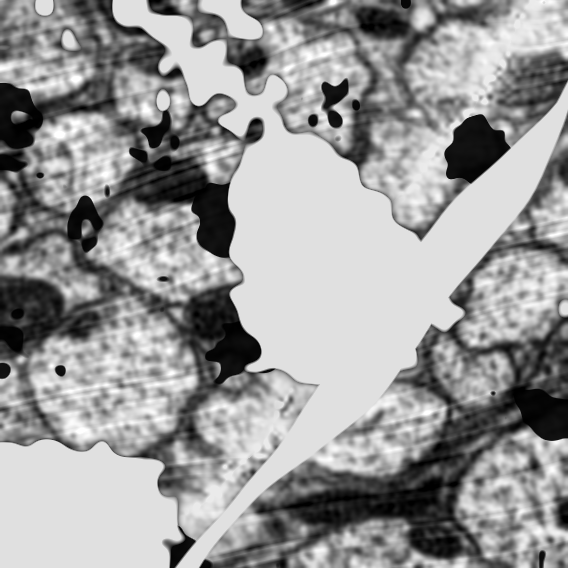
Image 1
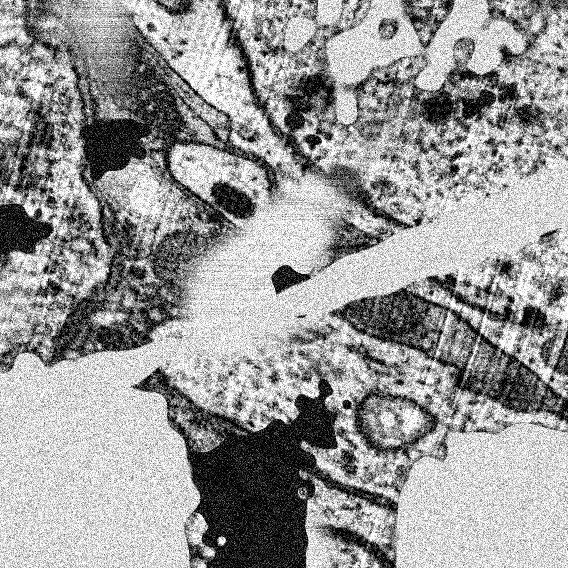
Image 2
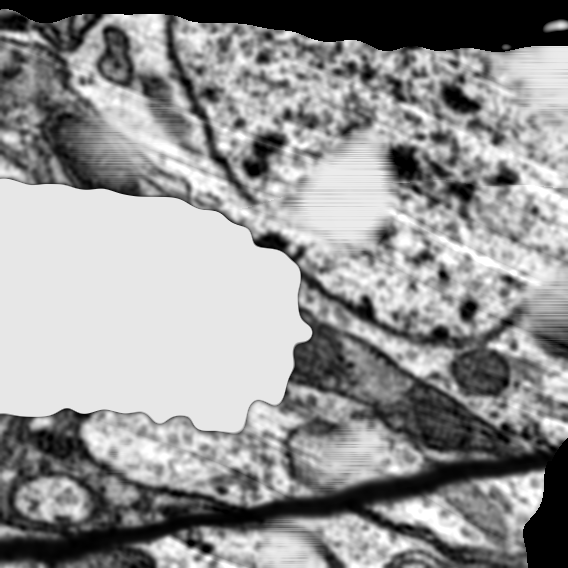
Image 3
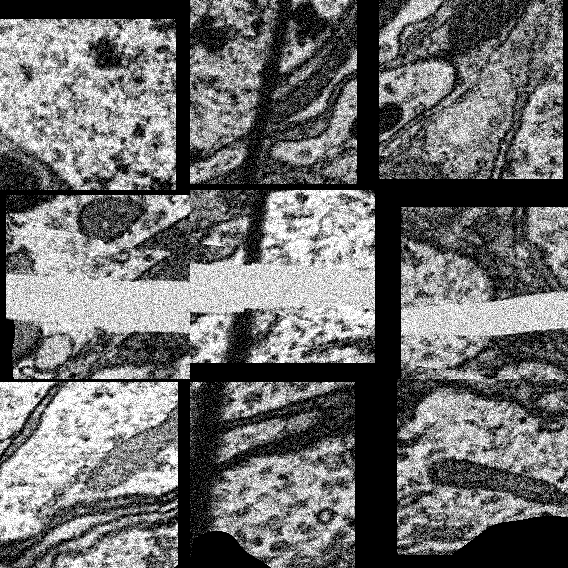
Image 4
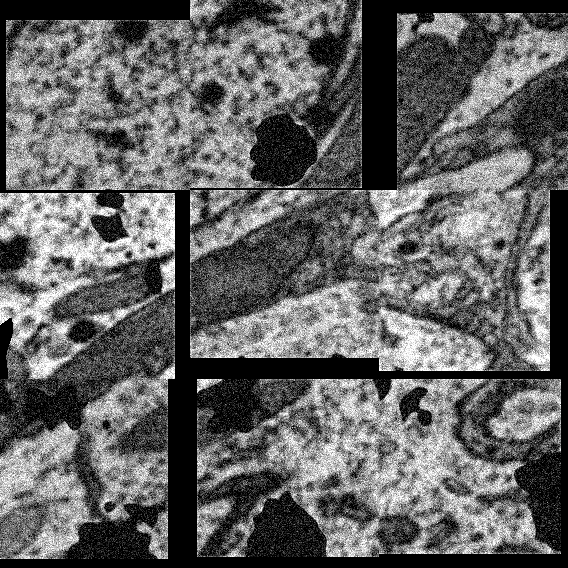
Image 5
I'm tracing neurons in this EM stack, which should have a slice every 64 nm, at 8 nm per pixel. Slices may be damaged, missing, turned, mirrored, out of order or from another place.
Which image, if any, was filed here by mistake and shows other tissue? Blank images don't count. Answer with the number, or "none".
1

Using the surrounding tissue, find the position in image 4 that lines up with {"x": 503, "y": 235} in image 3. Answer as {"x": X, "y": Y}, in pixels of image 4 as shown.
{"x": 62, "y": 95}

